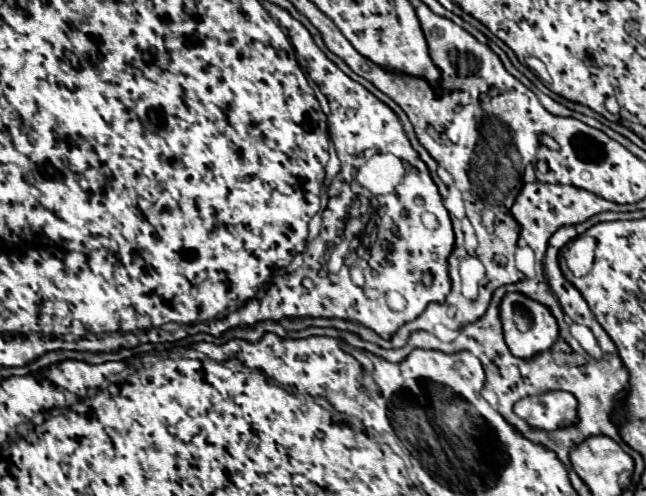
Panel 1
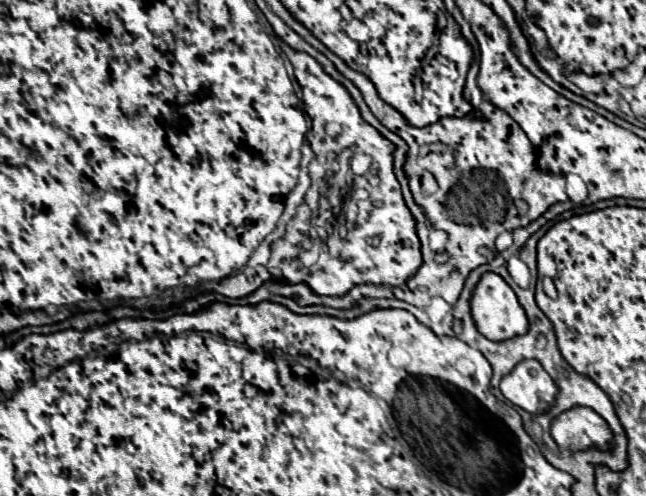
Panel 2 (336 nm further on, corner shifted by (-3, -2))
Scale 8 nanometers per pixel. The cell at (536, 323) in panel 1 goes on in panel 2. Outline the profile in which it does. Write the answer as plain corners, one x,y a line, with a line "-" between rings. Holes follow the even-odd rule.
488,272
480,278
474,296
470,300
470,308
472,308
472,318
478,326
478,330
494,342
502,342
502,340
510,340
514,336
522,336
528,332
528,318
524,308
520,306
514,290
494,272

